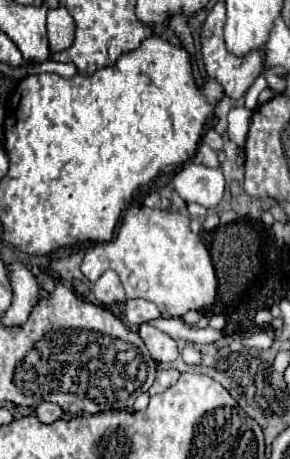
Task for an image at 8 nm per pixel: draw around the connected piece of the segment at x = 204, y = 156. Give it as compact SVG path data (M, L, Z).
M202 143L202 145L198 147L198 151L196 151L196 155L192 157L192 161L194 161L194 163L200 163L200 165L206 165L206 167L218 167L218 165L220 165L216 151L212 151L206 143Z

